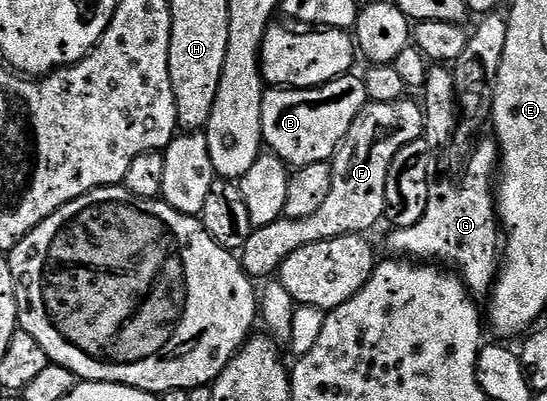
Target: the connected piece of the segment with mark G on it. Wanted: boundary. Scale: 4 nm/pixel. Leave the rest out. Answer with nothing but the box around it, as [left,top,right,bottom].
[388,140,502,294]

